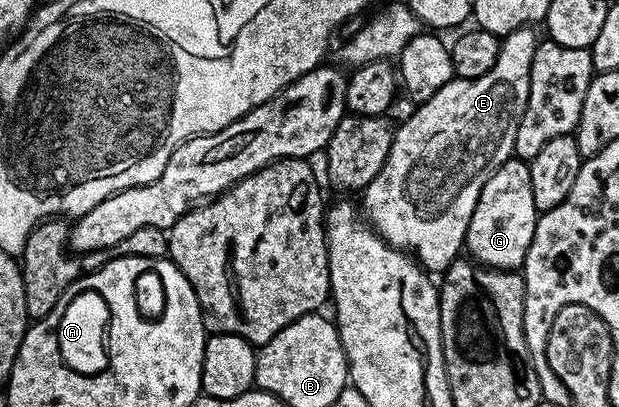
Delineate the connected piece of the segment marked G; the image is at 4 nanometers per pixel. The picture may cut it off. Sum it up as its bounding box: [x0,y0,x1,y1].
[466,158,537,271]

